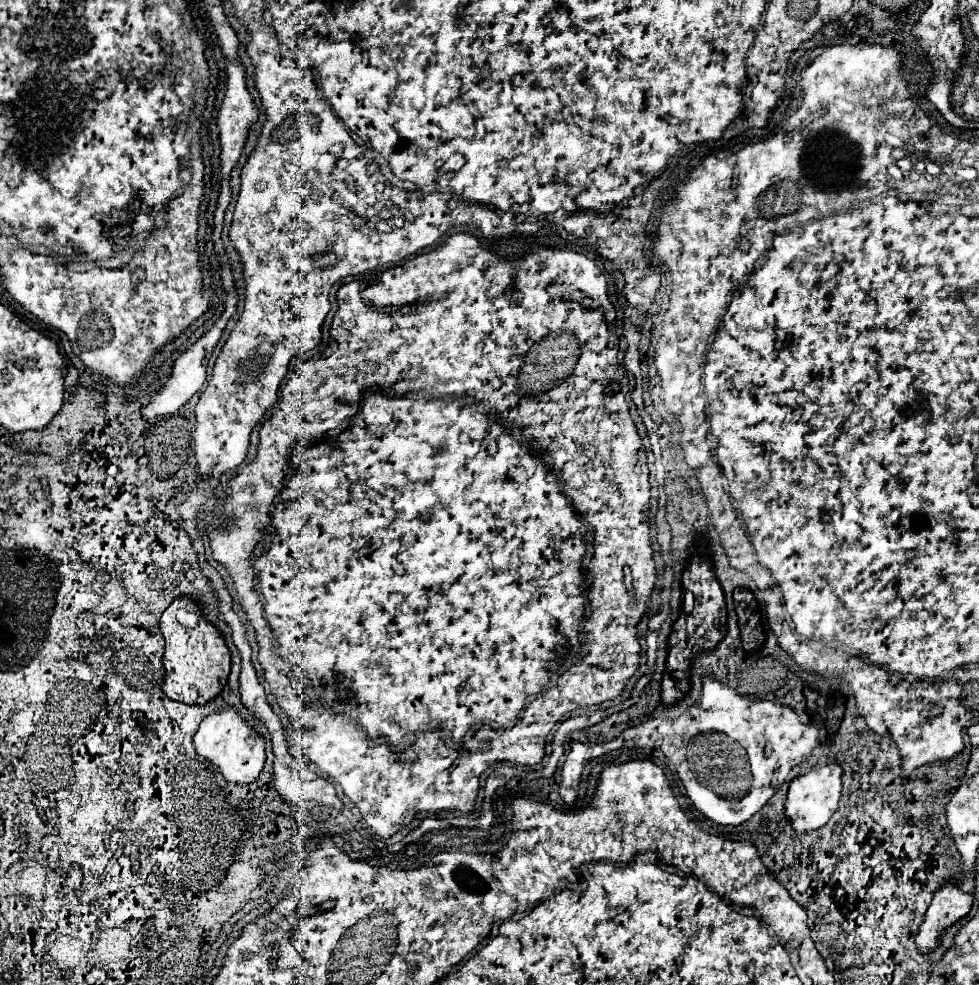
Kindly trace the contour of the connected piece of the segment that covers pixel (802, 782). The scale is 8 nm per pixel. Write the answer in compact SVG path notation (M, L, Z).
M836 758L820 760L812 770L796 776L790 782L788 798L786 798L786 816L792 820L794 830L808 832L808 830L816 830L822 824L826 824L830 816L834 814L834 810L838 808L840 790L842 790L842 766Z

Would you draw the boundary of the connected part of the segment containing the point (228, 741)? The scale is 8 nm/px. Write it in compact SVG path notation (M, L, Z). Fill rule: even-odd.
M222 706L216 712L202 718L198 732L194 734L194 746L200 756L218 766L224 778L234 784L254 782L266 762L266 744L262 734L258 734L234 706Z

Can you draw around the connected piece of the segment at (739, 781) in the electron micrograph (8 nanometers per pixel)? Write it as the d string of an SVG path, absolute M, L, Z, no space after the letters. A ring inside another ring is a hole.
M702 674L702 696L678 718L658 718L626 728L618 738L604 744L572 742L562 766L558 794L566 804L576 800L582 766L616 748L660 748L676 766L678 778L694 808L708 820L738 826L756 814L786 782L790 770L806 760L818 744L818 728L802 724L798 714L772 700L754 700L734 692L714 674Z

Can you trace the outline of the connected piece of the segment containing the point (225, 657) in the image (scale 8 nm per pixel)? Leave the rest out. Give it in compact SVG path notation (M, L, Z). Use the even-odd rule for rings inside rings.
M188 594L174 598L174 602L164 610L160 618L160 630L166 640L166 652L162 658L166 668L166 678L162 686L164 694L172 700L180 700L186 704L204 704L212 700L218 692L222 692L230 674L230 650L224 642L224 634L204 618L202 602L196 602ZM180 608L192 608L200 616L198 626L194 630L186 630L176 620L176 612Z

